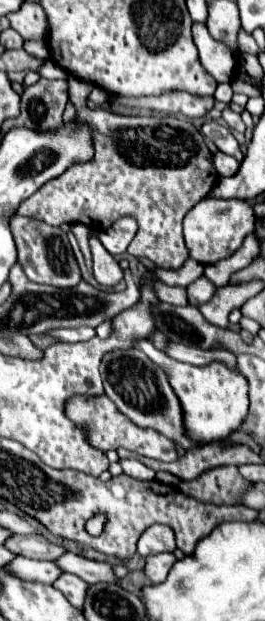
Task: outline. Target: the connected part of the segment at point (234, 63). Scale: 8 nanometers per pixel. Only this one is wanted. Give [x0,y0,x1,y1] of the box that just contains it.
[193,22,239,82]

